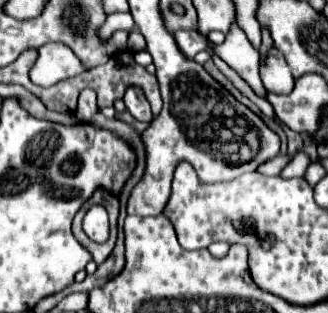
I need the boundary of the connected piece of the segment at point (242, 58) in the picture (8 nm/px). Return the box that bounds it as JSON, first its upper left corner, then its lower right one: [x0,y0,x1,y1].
[214,27,266,97]

